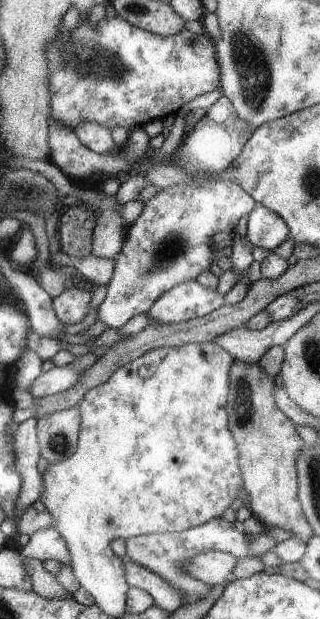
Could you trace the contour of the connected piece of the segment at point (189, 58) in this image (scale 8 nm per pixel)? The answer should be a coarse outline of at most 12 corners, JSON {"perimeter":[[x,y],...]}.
{"perimeter":[[83,17],[53,119],[130,133],[222,86],[216,44]]}

